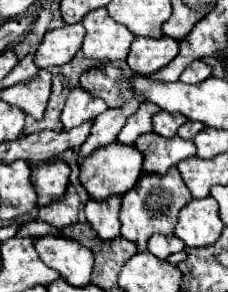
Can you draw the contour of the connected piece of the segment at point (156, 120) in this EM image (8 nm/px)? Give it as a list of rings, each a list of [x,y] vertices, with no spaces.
[[[158,111],[154,117],[152,117],[152,125],[154,125],[154,133],[162,135],[162,137],[174,137],[178,127],[186,123],[182,115],[168,115],[166,111]]]

